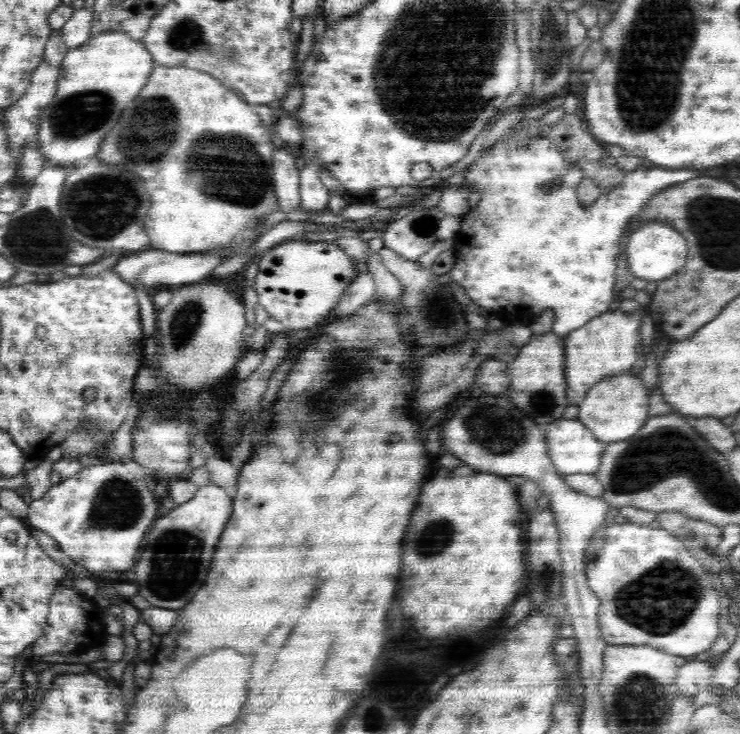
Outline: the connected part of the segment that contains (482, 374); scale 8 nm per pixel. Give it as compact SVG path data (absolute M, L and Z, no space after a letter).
M488 358L480 364L475 382L490 394L504 394L510 389L511 374L508 363L497 358Z

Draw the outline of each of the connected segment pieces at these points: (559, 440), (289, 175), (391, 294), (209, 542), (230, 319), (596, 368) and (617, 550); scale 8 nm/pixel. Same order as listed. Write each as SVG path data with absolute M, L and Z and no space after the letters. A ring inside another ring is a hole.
M558 419L553 423L545 423L544 435L548 445L548 456L560 476L568 474L595 474L601 465L606 443L598 440L590 428L580 419Z
M286 148L273 152L274 194L280 211L292 212L300 209L299 170L294 163L295 156Z
M372 251L369 254L367 270L370 271L370 274L373 274L376 292L366 303L369 303L370 301L372 301L372 303L389 303L390 301L400 300L400 294L402 294L402 283L398 281L399 278L396 278L396 276L392 275L392 273L388 271L388 268L386 268L386 266L382 265L382 260L380 258L379 252Z
M220 486L200 487L186 504L170 506L170 512L154 522L139 552L134 572L136 585L144 598L154 607L172 611L182 609L206 580L210 562L224 528L232 514L232 498Z
M212 280L208 284L192 284L174 290L170 302L162 307L160 314L156 314L156 327L159 330L156 331L155 339L158 349L149 368L156 370L156 374L163 381L181 390L195 394L202 390L210 390L226 377L226 374L234 370L235 364L246 351L244 336L250 334L250 327L244 316L244 306L238 289L229 281Z
M644 307L631 315L620 309L604 311L589 320L583 327L564 336L564 370L568 404L579 405L584 400L587 390L599 380L628 371L634 366L642 348L640 344L642 316L644 316Z
M608 521L597 530L591 537L590 544L586 548L586 576L588 586L600 600L598 611L598 627L600 627L603 639L609 645L650 645L654 648L676 654L676 656L694 656L710 649L718 636L718 620L721 614L721 595L714 589L714 575L708 572L707 567L701 565L695 556L688 552L688 549L676 536L660 528L650 528L648 525L635 524L628 522L625 524L616 524Z

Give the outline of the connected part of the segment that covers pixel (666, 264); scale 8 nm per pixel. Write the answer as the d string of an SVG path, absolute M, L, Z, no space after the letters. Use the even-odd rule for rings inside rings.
M648 221L637 230L629 233L629 240L625 252L628 257L629 270L634 277L647 282L661 281L684 267L689 254L686 239L680 231L674 229L666 221Z

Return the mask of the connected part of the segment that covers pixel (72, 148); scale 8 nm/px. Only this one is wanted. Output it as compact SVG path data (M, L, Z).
M92 8L74 9L74 13L60 30L69 52L64 56L56 94L39 116L40 126L37 136L38 144L41 145L39 150L45 154L47 163L51 165L75 168L83 164L84 160L94 157L94 154L100 150L106 134L118 125L122 112L146 86L152 69L156 66L150 52L142 44L143 41L130 38L128 33L104 32L92 36L90 33L92 20Z

